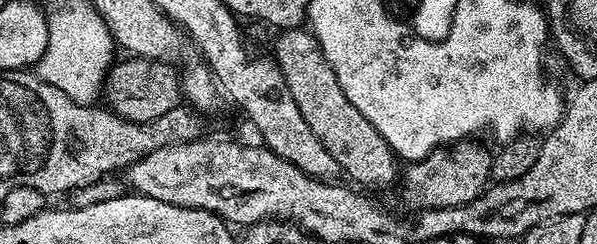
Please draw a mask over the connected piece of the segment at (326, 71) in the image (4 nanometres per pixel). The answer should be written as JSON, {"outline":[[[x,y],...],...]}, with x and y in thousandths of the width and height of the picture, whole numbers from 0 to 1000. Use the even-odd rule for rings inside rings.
{"outline":[[[518,115],[474,119],[459,168],[457,238],[476,307],[476,340],[496,406],[496,439],[503,439],[503,471],[509,471],[509,504],[523,520],[523,553],[536,570],[536,586],[563,652],[568,697],[581,709],[591,754],[615,758],[620,775],[640,775],[670,725],[670,660],[652,586],[583,422],[583,389],[576,389],[576,357],[570,357],[570,324],[563,324],[563,291],[556,291],[556,258],[543,225],[533,156]]]}

